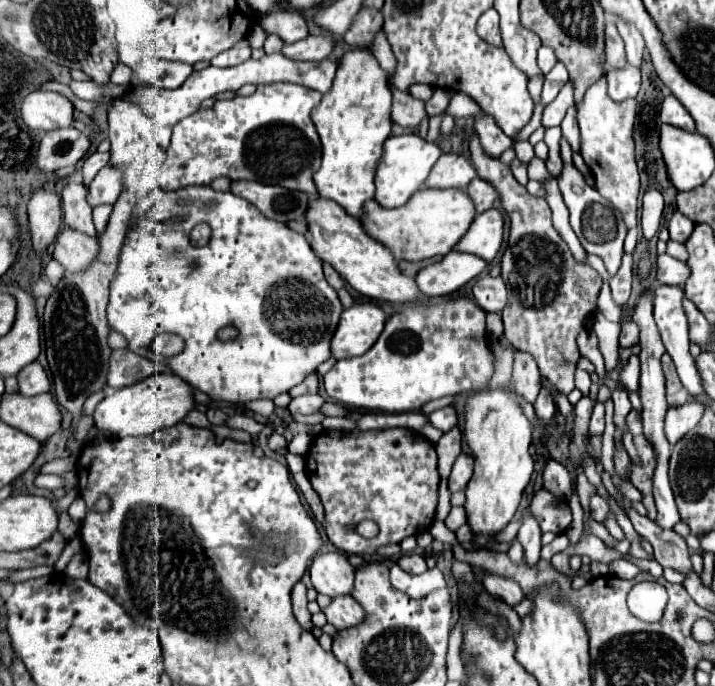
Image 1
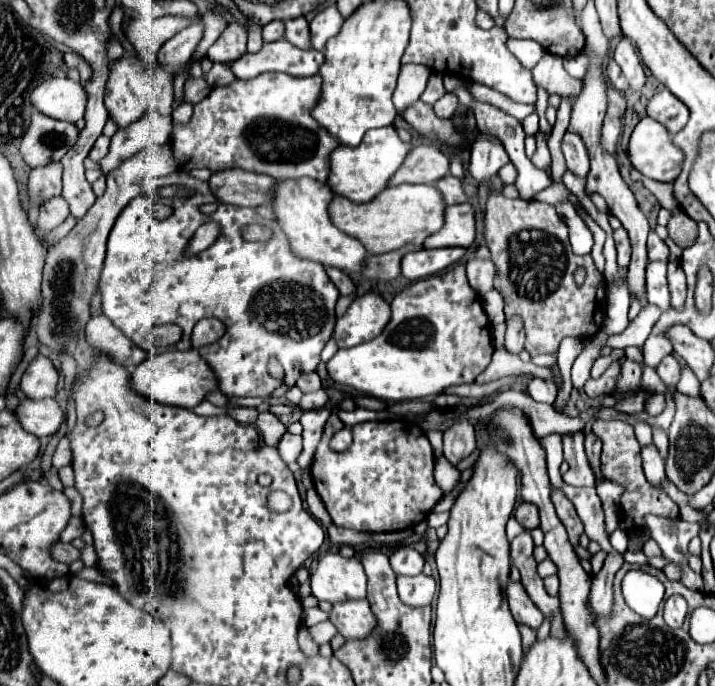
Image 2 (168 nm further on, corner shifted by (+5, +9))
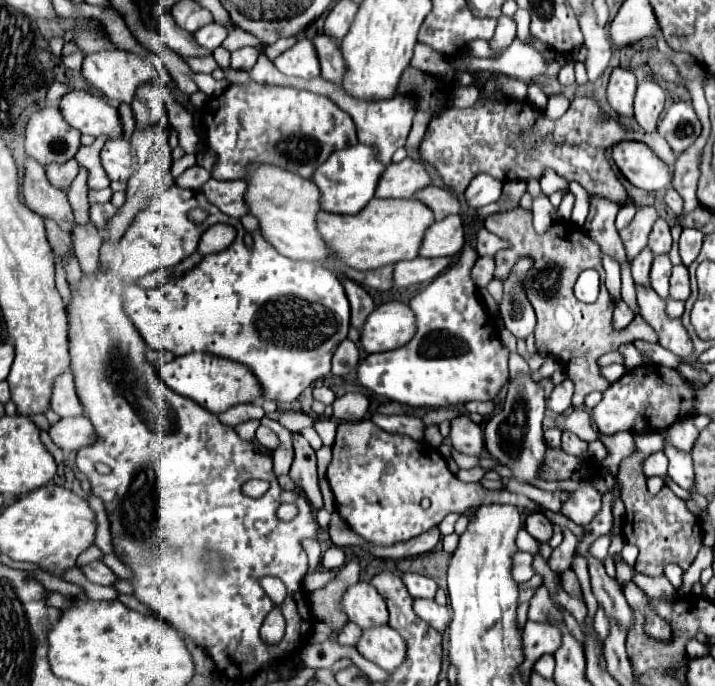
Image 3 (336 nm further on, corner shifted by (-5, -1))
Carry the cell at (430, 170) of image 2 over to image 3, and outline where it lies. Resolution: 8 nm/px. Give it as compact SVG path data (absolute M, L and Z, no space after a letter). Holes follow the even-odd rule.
M412 158L402 160L400 164L390 164L376 186L376 198L410 198L418 190L430 184L428 172L422 162Z

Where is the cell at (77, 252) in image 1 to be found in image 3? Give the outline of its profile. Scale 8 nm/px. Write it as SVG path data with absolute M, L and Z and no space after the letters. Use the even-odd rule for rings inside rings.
M30 156L24 158L22 198L32 212L56 220L62 230L70 232L76 226L66 194L48 182L44 166Z

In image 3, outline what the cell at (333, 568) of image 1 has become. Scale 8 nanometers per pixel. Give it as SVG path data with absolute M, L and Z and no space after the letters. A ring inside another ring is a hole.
M366 580L350 586L342 596L342 608L350 622L358 624L362 630L388 624L388 610L382 596Z

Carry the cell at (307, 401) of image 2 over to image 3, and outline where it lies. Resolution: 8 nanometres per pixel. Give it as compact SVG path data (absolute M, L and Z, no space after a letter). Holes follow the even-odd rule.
M348 392L342 398L336 398L332 404L332 416L336 420L348 420L348 422L360 422L368 412L368 400L366 396L358 392Z

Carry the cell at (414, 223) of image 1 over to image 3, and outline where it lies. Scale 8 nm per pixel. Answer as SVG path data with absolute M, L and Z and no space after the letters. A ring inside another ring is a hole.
M416 198L408 200L378 200L362 208L354 216L318 212L316 226L324 244L330 248L330 260L350 266L354 270L374 270L400 260L412 260L418 256L424 232L434 222L430 208Z

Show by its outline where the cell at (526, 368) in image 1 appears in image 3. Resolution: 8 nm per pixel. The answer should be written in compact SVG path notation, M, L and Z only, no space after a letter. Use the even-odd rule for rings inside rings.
M532 256L518 258L510 276L502 282L504 292L500 302L500 316L504 320L504 326L516 338L526 338L530 332L534 332L534 326L536 326L534 308L524 292L524 280L532 270L532 266L534 266Z

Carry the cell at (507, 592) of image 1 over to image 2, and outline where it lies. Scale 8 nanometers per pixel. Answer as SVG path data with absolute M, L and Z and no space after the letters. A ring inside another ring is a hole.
M508 580L506 584L506 598L510 604L510 612L518 624L528 624L532 628L538 628L544 620L544 614L536 608L536 604L528 598L522 582Z

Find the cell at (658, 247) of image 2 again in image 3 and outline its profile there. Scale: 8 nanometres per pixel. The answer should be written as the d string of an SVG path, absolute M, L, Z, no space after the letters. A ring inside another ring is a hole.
M658 218L652 226L652 232L650 232L650 242L648 242L650 250L654 254L666 254L672 246L672 236L670 236L670 226L664 218Z

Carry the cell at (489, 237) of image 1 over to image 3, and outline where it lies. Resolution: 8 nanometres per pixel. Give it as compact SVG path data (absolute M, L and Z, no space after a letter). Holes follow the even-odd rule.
M456 214L440 222L434 222L434 226L426 230L426 238L422 238L418 254L422 258L454 256L462 250L462 246L464 246L464 226L462 218Z

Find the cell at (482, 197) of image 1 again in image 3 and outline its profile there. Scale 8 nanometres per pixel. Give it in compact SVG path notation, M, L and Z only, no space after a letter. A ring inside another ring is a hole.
M426 186L426 188L418 190L414 194L414 198L424 202L426 206L430 206L430 210L434 212L434 220L442 220L442 218L446 218L450 214L458 214L460 212L458 198L450 190L446 190L446 188Z

